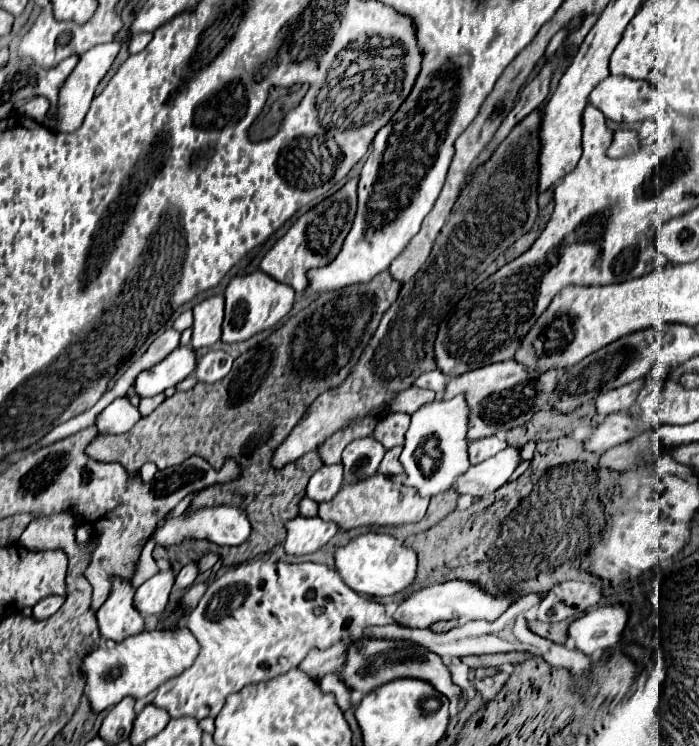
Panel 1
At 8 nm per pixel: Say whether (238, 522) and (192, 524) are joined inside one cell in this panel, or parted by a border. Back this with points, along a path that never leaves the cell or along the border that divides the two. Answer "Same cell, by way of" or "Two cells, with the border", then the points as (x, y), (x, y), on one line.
Same cell, by way of (235, 520), (218, 528)

